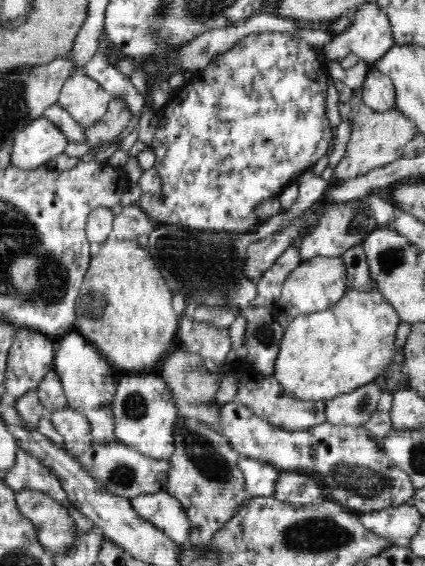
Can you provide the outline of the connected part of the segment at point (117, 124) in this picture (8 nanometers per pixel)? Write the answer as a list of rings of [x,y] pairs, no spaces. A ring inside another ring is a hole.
[[[112,98],[107,113],[90,128],[84,128],[85,142],[93,147],[112,142],[114,138],[118,138],[124,132],[124,128],[128,126],[132,116],[126,99]]]

